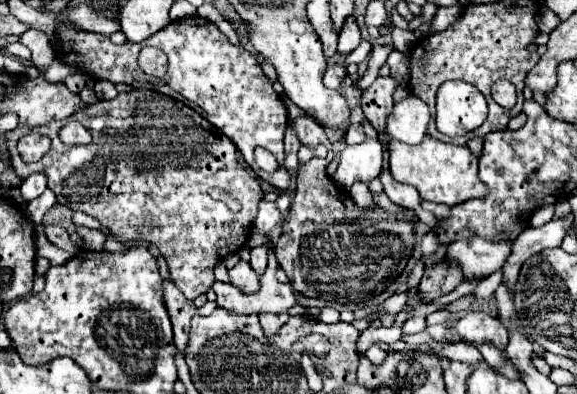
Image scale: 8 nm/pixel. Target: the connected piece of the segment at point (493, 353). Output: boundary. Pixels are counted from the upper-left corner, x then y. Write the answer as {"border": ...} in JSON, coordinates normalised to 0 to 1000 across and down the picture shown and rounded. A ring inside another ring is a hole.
{"border":[[[837,876],[837,881],[827,881],[837,901],[837,911],[844,911],[847,926],[872,926],[879,921],[879,911],[872,906],[872,896],[861,886],[861,881],[851,881],[851,876]]]}

